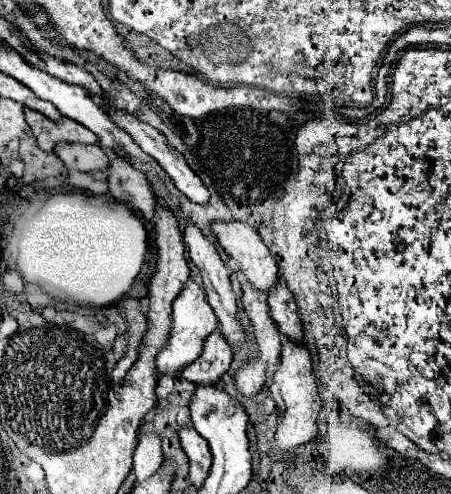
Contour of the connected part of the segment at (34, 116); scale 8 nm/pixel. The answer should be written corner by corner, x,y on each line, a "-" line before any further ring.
25,109
25,119
37,139
37,145
47,153
53,153
55,145
59,145
59,143
81,143
81,145
99,143
97,135
93,131
87,131
87,127
83,127
81,123
75,123
67,117
63,117
59,123
55,123
37,111

